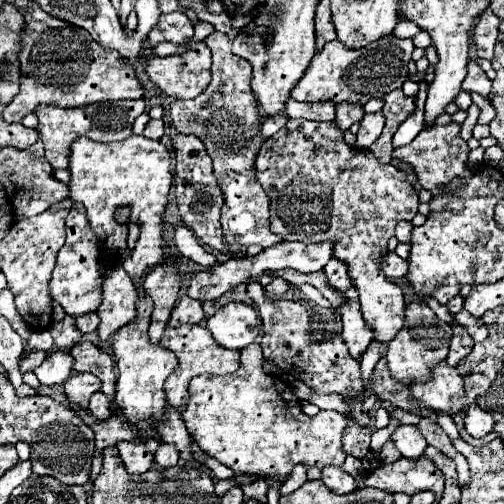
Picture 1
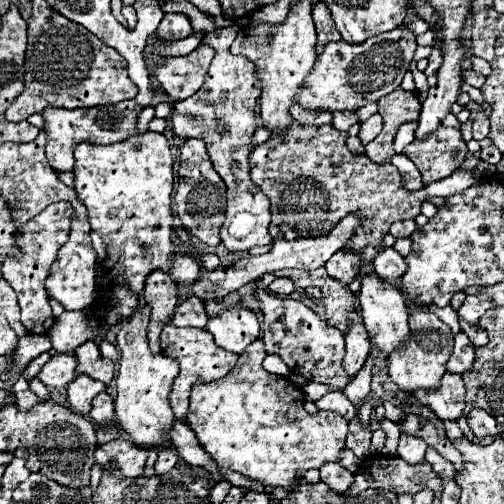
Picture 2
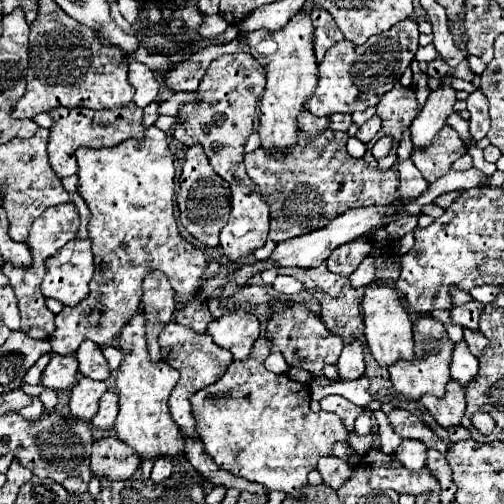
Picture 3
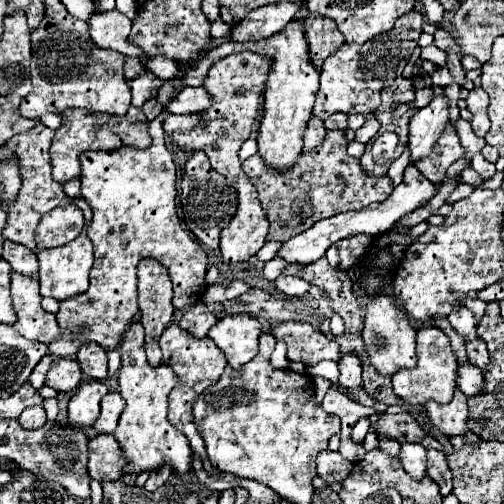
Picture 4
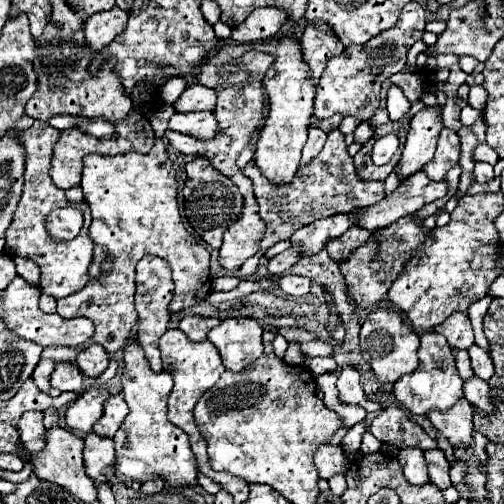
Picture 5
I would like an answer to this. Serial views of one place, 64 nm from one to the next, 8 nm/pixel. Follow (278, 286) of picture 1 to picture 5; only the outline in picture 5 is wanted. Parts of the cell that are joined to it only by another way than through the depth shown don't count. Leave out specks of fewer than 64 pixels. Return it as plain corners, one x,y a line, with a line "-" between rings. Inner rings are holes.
284,274
278,282
284,294
288,296
306,296
310,292
310,278
296,276
296,274

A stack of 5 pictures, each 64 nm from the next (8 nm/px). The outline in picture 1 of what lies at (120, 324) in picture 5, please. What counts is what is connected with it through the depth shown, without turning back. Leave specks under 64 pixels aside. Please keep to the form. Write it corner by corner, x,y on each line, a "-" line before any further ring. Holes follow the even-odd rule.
136,134
122,142
110,144
80,138
70,146
70,150
70,198
84,204
96,240
102,252
108,254
108,258
104,260
104,272
112,270
118,262
120,266
124,266
134,286
138,286
152,268
166,260
164,214
168,206
168,192
172,188
170,152
162,144
162,140
148,140
146,136
-
122,206
130,208
130,220
124,224
116,220
116,210
-
130,224
140,226
140,238
132,250
128,248
-
66,316
64,320
60,320
60,322
54,322
52,326
50,326
50,334
52,334
52,338
54,338
54,346
58,348
58,350
70,350
76,342
80,342
82,340
82,332
78,330
78,326
76,326
76,318
72,318
72,316

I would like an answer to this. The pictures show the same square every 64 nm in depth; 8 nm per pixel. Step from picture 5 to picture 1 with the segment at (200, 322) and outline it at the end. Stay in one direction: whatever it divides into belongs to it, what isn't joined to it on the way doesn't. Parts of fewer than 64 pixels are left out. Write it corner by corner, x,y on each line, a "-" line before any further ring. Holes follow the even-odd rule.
182,296
180,302
176,304
172,318
170,318
170,326
182,326
182,324
198,324
204,320
204,310
202,310
202,302
190,298
190,296

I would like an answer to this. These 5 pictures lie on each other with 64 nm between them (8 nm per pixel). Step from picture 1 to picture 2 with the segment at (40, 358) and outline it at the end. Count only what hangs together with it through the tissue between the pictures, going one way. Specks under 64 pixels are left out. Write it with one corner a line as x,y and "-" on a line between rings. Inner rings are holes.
44,352
42,356
38,356
36,360
32,360
32,362
28,364
28,368
24,370
24,374
22,374
22,376
24,376
26,380
36,378
36,376
38,376
38,372
40,372
40,368
42,368
42,366
44,366
48,360
50,360
50,352

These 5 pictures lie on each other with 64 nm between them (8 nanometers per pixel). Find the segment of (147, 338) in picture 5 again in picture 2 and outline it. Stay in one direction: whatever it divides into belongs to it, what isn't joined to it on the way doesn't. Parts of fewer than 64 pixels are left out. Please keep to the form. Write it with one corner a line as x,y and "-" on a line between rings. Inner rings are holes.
162,270
148,274
144,286
144,300
150,306
150,324
148,324
148,342
152,352
160,352
160,332
170,324
176,308
176,282

